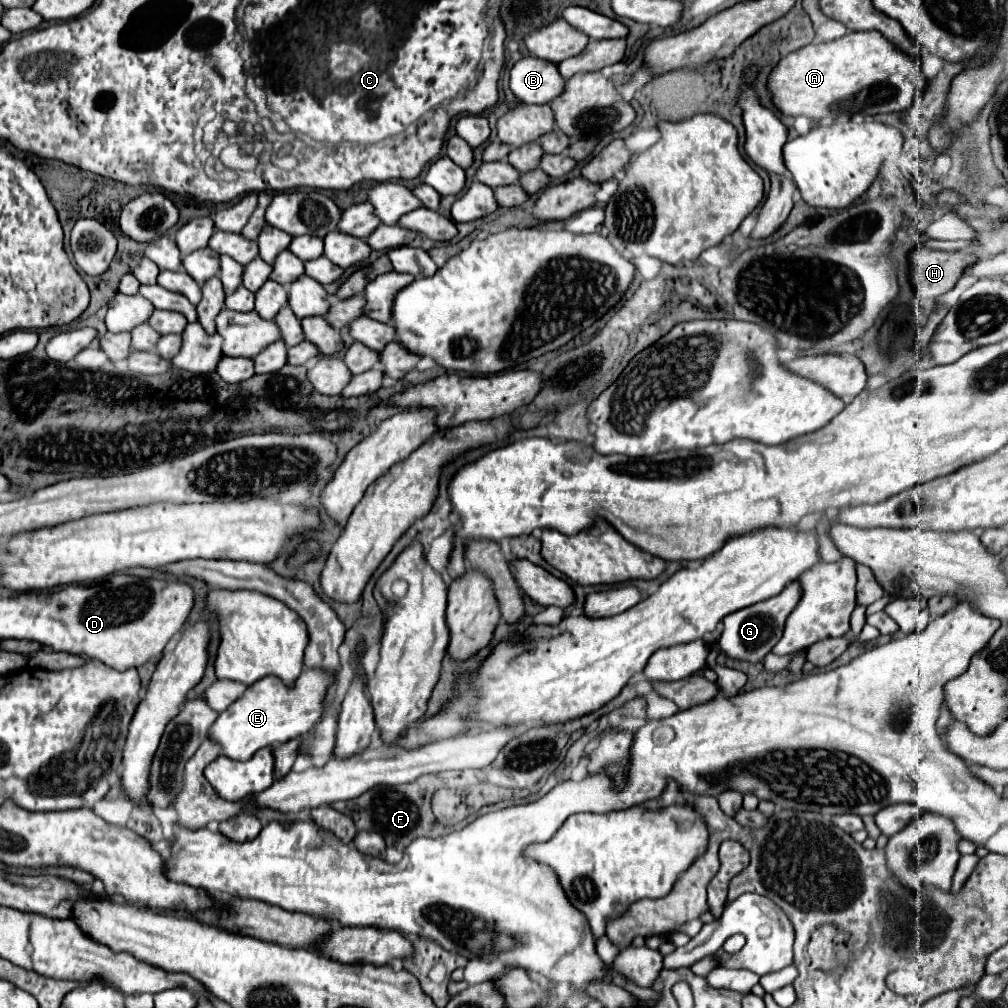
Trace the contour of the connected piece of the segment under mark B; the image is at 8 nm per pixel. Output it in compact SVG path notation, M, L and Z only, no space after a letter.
M522 58L510 70L510 88L520 102L548 104L564 92L566 80L554 62L542 58Z

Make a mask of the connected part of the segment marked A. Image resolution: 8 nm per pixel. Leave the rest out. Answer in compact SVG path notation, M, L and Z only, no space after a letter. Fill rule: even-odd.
M868 30L868 32L848 32L846 36L824 42L824 44L808 44L800 50L790 52L784 56L776 68L768 74L766 88L770 92L772 104L784 114L784 116L806 116L814 122L822 118L836 118L840 112L862 112L876 116L880 112L904 112L912 106L914 98L924 88L926 78L920 72L920 66L908 56L900 54L880 32Z

